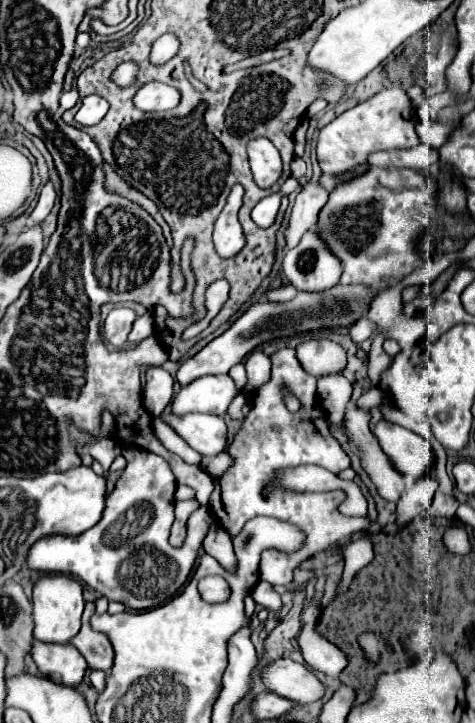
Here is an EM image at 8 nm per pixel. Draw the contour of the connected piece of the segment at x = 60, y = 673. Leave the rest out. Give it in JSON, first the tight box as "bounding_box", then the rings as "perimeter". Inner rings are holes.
{"bounding_box":[30,639,88,687],"perimeter":[[[34,639],[30,655],[44,677],[68,687],[78,687],[88,667],[80,651],[72,645],[42,643]]]}

